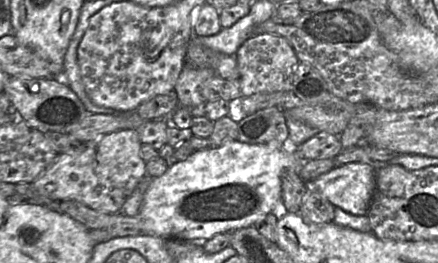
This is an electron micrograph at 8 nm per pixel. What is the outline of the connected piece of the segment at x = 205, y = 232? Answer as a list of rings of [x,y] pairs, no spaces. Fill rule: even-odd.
[[[238,139],[228,140],[217,147],[195,150],[187,159],[173,162],[163,175],[151,180],[140,212],[136,216],[141,222],[142,234],[205,242],[217,234],[253,226],[282,201],[282,172],[287,168],[297,168],[302,162],[296,153],[296,147],[248,144]]]

